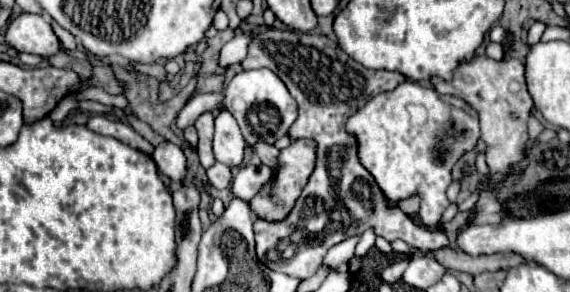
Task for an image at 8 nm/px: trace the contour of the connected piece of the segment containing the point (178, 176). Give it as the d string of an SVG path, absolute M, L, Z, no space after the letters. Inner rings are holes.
M171 142L159 144L153 152L153 160L165 176L169 176L175 182L183 182L183 178L187 174L187 162L185 162L183 152L175 144L171 144Z

